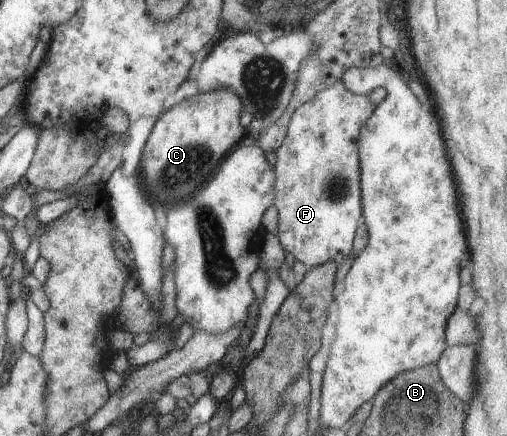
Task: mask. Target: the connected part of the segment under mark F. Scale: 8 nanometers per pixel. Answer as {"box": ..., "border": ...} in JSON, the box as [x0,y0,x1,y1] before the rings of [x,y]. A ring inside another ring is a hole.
{"box":[274,80,376,269],"border":[[[340,80],[335,85],[329,86],[324,90],[321,90],[312,97],[311,101],[305,102],[302,106],[296,109],[296,112],[292,115],[287,126],[287,135],[284,142],[280,145],[280,148],[276,149],[276,164],[275,168],[275,197],[274,206],[279,212],[279,223],[278,223],[278,238],[284,249],[288,250],[290,254],[294,255],[296,261],[302,262],[308,266],[309,269],[315,266],[324,264],[325,262],[335,262],[337,266],[340,266],[350,254],[353,252],[352,242],[354,240],[354,234],[358,230],[358,226],[364,222],[363,214],[361,211],[361,190],[359,185],[360,176],[360,163],[359,163],[359,134],[362,128],[363,122],[366,122],[376,105],[370,102],[368,95],[357,95],[351,91],[348,91],[343,82]]]}

